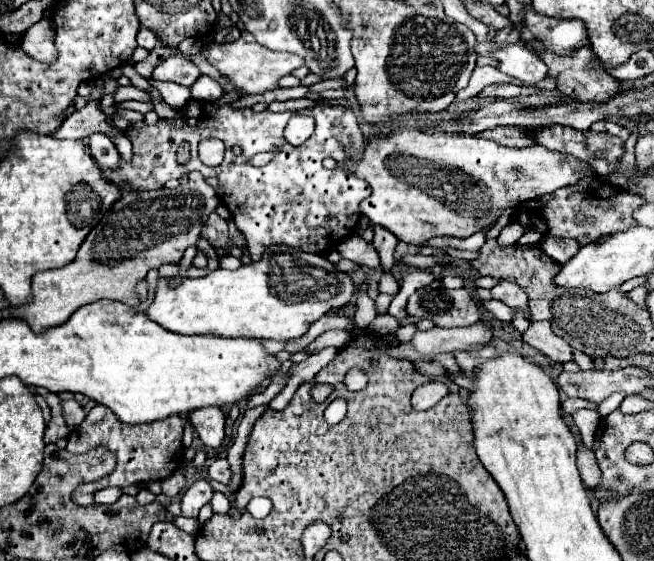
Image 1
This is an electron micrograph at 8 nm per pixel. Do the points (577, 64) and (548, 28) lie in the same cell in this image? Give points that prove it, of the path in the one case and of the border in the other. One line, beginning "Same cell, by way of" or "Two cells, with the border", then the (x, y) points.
Two cells, with the border (531, 39), (540, 41), (542, 43), (542, 46), (547, 51), (552, 51), (557, 55), (567, 56), (575, 54), (579, 49), (585, 47), (592, 48)

